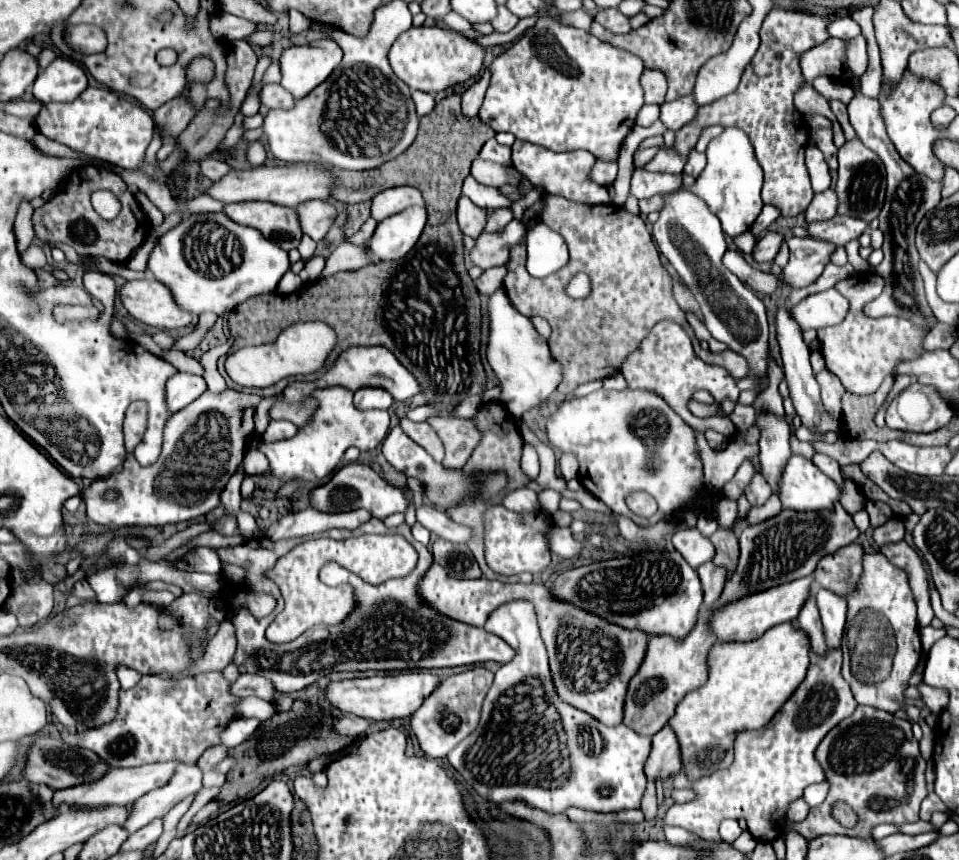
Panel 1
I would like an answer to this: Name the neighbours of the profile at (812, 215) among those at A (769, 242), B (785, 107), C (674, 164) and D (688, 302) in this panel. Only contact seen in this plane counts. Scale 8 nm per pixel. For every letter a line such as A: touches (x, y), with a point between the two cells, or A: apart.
A: apart
B: touches (809, 204)
C: apart
D: apart

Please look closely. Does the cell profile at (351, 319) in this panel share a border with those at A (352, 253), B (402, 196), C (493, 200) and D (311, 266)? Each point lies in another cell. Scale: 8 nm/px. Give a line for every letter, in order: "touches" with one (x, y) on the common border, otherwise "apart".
A: touches (344, 270)
B: touches (405, 185)
C: touches (462, 183)
D: touches (310, 281)

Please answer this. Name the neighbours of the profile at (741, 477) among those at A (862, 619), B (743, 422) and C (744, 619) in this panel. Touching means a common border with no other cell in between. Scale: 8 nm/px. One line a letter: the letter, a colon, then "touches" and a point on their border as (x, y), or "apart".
A: apart
B: apart
C: apart

